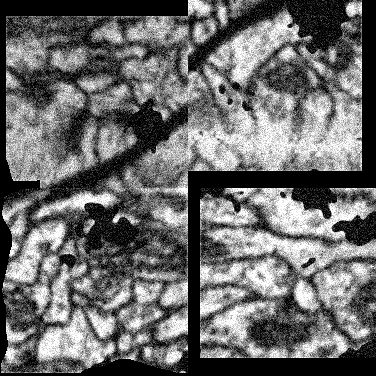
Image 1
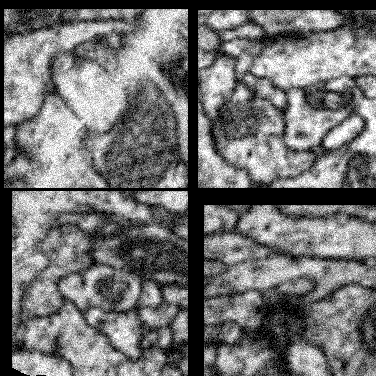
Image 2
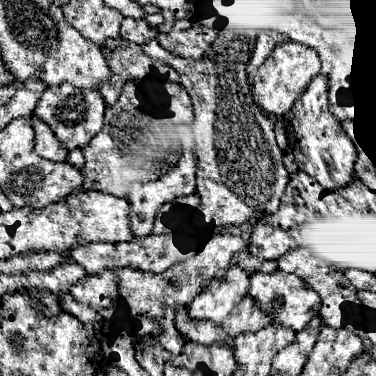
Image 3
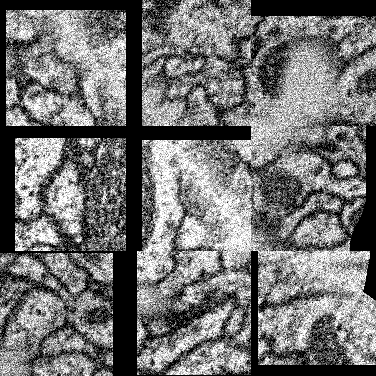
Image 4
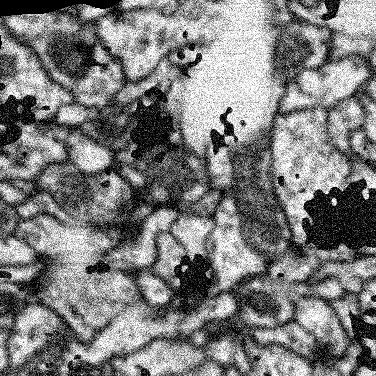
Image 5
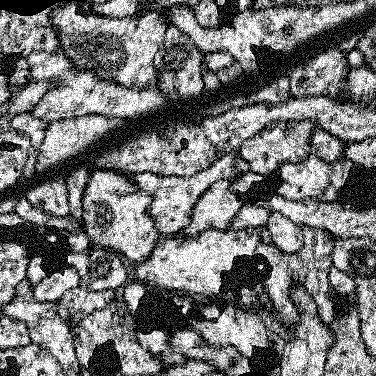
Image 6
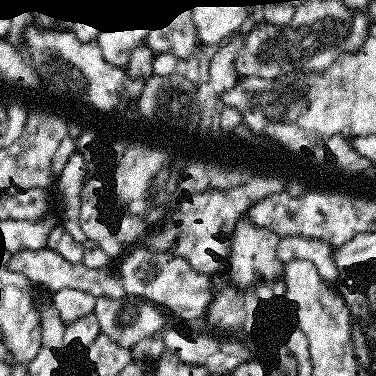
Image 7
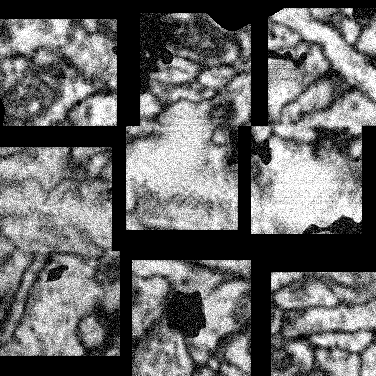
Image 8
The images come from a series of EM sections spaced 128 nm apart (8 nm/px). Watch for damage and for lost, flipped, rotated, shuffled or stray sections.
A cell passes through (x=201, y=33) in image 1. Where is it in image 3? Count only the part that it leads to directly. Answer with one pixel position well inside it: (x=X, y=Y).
(x=138, y=32)

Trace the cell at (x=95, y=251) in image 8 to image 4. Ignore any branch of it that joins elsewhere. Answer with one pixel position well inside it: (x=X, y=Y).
(x=163, y=350)

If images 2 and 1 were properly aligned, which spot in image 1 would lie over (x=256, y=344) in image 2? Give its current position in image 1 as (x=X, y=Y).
(x=285, y=321)

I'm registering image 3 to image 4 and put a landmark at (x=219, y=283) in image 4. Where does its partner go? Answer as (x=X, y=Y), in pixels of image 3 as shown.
(x=141, y=247)

